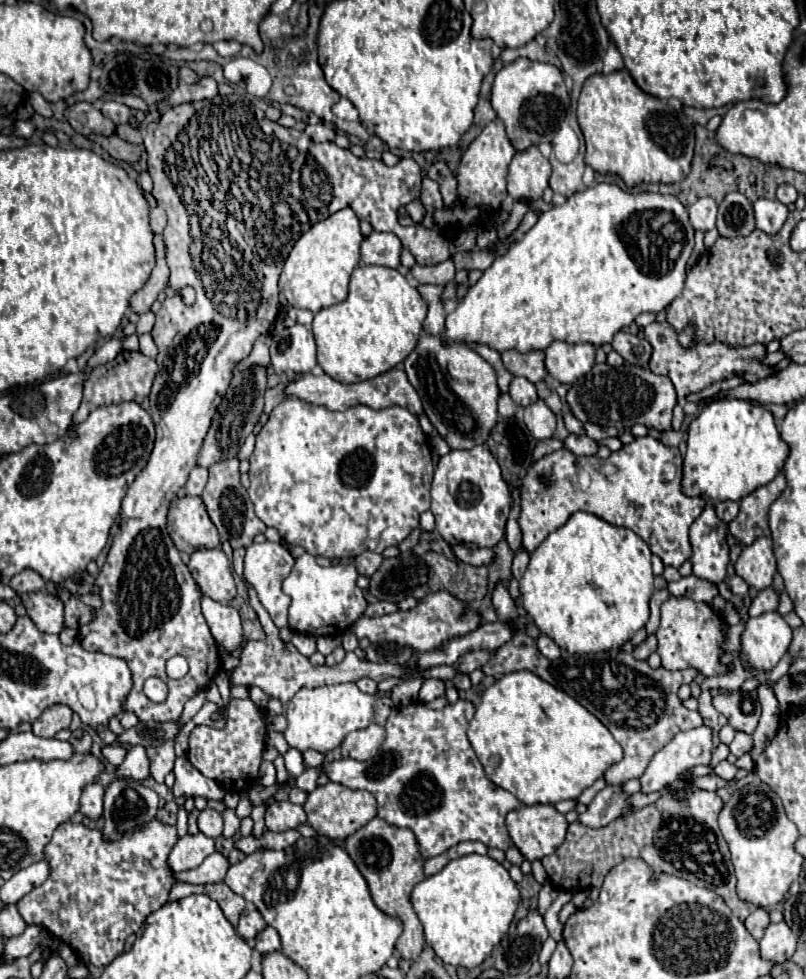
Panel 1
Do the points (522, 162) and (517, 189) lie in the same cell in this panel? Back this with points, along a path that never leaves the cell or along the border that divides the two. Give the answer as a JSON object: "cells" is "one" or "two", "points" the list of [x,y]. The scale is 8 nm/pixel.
{"cells":"one","points":[[516,160],[516,169]]}

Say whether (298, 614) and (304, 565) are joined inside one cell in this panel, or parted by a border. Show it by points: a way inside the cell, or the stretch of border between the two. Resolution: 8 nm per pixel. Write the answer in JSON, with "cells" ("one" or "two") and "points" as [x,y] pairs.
{"cells":"one","points":[[317,603],[322,583]]}

